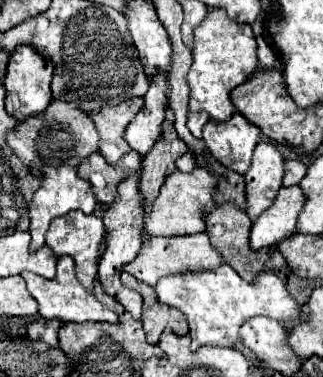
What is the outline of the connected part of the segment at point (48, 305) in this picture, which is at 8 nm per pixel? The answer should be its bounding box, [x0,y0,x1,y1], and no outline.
[21,256,117,322]

